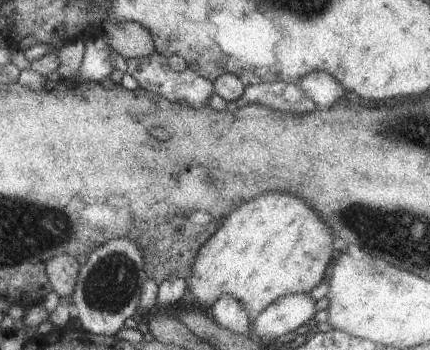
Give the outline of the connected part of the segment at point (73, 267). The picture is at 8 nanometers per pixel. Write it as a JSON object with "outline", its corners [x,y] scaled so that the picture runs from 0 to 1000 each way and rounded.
{"outline":[[[158,726],[130,731],[107,749],[107,794],[144,860],[170,843],[184,763],[177,734]]]}

